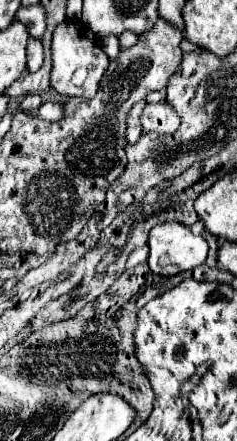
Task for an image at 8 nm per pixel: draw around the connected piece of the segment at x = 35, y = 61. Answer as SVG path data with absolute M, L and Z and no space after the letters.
M32 39L28 41L26 45L26 67L30 73L38 71L42 67L42 61L44 61L44 53L42 53L42 43L38 39Z

